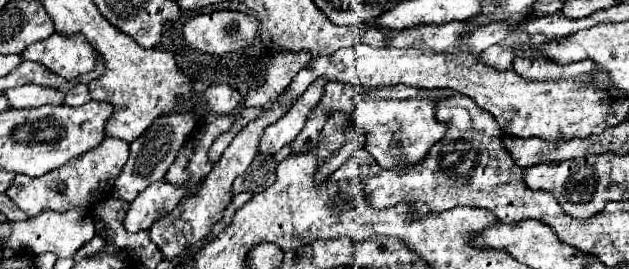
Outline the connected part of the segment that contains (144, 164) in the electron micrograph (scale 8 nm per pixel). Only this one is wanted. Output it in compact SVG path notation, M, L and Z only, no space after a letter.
M170 112L170 116L160 116L160 120L154 120L154 124L134 142L130 142L130 160L124 164L118 180L114 182L114 192L118 198L132 202L140 190L144 190L148 184L162 180L168 166L178 156L178 148L182 148L182 142L194 132L194 116L190 112Z

